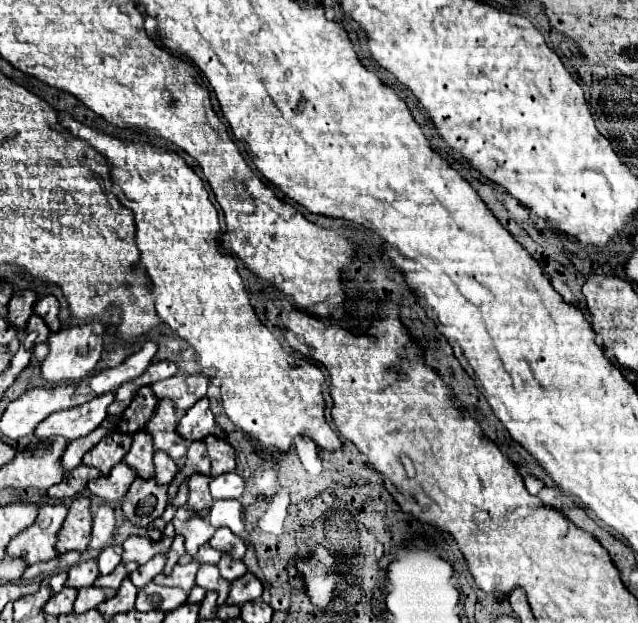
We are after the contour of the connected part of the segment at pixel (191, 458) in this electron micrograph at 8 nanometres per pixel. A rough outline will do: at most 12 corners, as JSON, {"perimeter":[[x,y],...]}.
{"perimeter":[[204,442],[188,444],[186,464],[168,486],[172,500],[192,474],[210,474]]}

